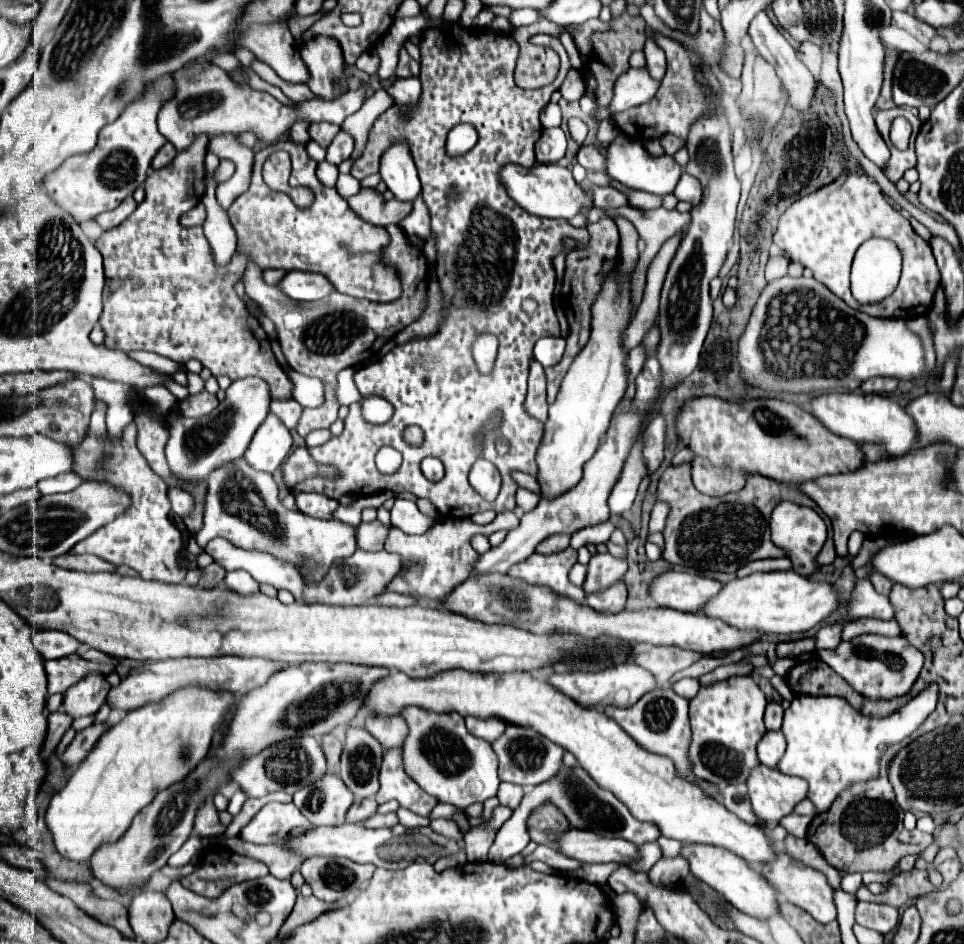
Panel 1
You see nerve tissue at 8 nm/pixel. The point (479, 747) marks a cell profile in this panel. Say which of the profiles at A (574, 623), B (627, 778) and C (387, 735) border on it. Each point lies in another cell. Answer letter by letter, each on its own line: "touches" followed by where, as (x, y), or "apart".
A: apart
B: touches (432, 711)
C: touches (407, 729)

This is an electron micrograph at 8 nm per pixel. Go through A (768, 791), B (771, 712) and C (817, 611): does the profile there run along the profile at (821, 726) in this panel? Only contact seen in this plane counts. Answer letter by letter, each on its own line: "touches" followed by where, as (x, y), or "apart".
A: touches (795, 776)
B: touches (783, 719)
C: apart

